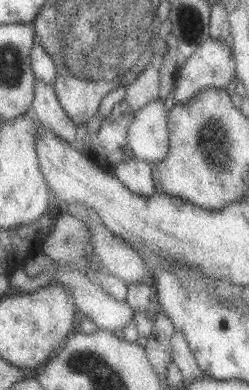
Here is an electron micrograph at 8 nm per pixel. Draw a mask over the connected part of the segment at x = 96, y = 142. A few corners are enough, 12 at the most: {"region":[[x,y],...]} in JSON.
{"region":[[122,99],[84,137],[84,155],[109,173],[131,157],[134,116]]}

